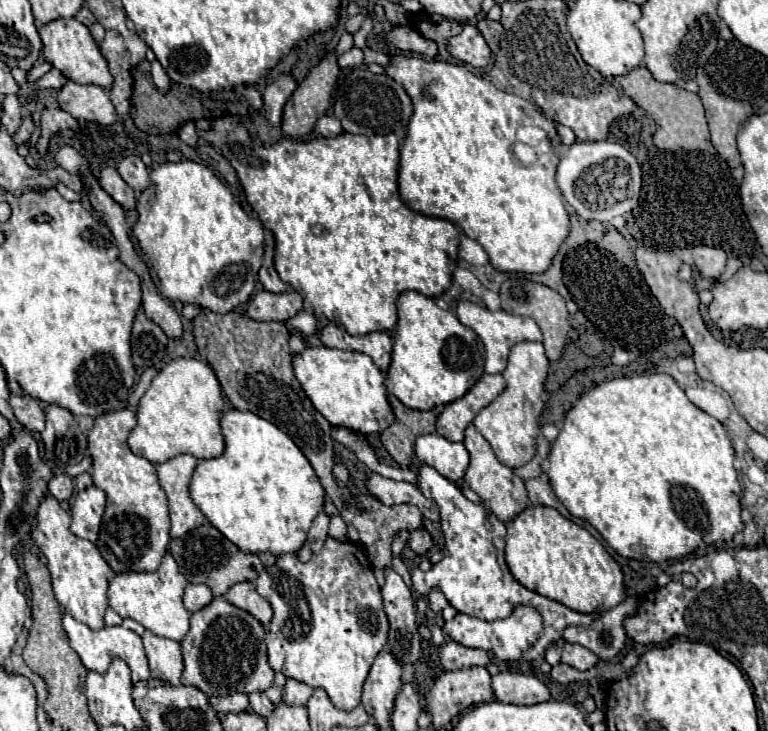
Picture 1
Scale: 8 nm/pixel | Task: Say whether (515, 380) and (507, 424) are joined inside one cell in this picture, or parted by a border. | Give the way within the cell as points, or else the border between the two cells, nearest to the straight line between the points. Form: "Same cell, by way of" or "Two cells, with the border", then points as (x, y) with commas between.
Same cell, by way of (519, 413)

